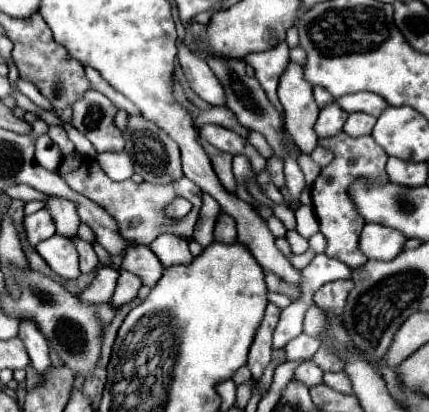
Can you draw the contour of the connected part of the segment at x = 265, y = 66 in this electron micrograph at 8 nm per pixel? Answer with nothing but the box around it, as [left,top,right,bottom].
[246,41,290,109]

